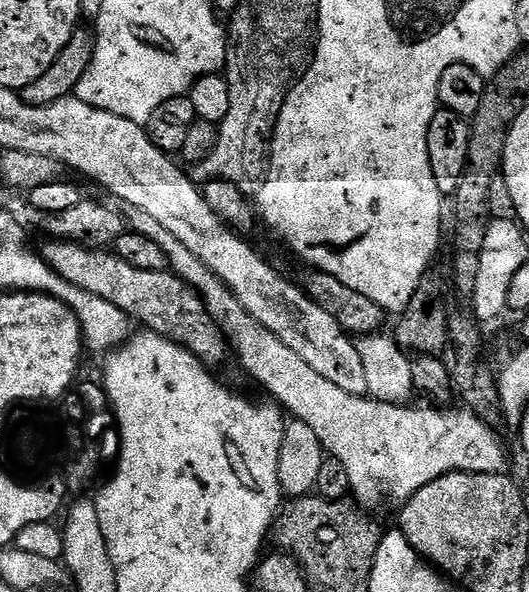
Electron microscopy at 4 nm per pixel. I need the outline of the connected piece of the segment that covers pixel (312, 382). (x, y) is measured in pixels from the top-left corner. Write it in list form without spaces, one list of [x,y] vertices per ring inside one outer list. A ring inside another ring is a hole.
[[[132,210],[130,226],[135,233],[154,240],[154,244],[158,244],[158,248],[162,248],[162,252],[166,252],[173,274],[179,276],[186,285],[191,286],[200,295],[205,308],[216,322],[217,328],[224,334],[231,353],[233,355],[236,353],[237,360],[244,365],[245,372],[258,385],[265,386],[277,398],[273,399],[293,419],[305,421],[309,428],[314,430],[324,450],[331,457],[342,460],[342,465],[346,468],[346,476],[350,476],[351,497],[365,511],[373,512],[372,510],[386,505],[387,502],[403,504],[414,496],[414,492],[426,488],[426,484],[447,474],[457,474],[458,472],[498,474],[505,469],[504,446],[500,443],[499,436],[492,431],[493,427],[483,417],[480,416],[480,419],[476,415],[478,413],[468,408],[463,408],[464,410],[444,410],[448,408],[415,410],[412,404],[392,405],[377,402],[372,397],[351,394],[338,388],[338,384],[333,384],[331,380],[322,377],[319,372],[314,372],[314,368],[310,368],[310,364],[306,364],[306,360],[302,360],[302,356],[298,356],[298,352],[294,352],[294,348],[282,344],[282,340],[278,340],[278,336],[274,336],[274,332],[270,332],[270,328],[266,328],[266,324],[258,324],[258,320],[254,320],[254,316],[250,316],[250,312],[246,312],[246,308],[242,308],[238,296],[234,296],[234,292],[227,284],[216,276],[202,260],[198,260],[198,256],[194,256],[194,252],[190,252],[190,248],[186,248],[186,244],[182,244],[182,240],[178,240],[178,236],[166,232],[166,228],[162,228],[162,224],[158,224],[158,220],[154,220],[154,216],[146,216],[146,212],[141,210]]]

